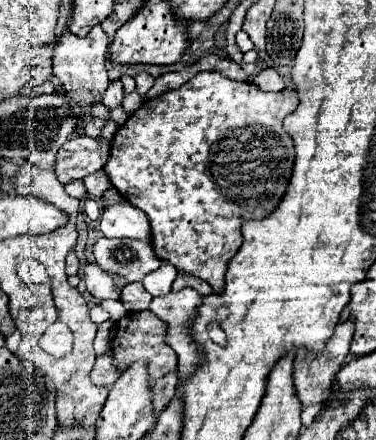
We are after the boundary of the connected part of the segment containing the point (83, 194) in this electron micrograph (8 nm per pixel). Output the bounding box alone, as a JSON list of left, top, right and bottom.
[65,180,88,200]

